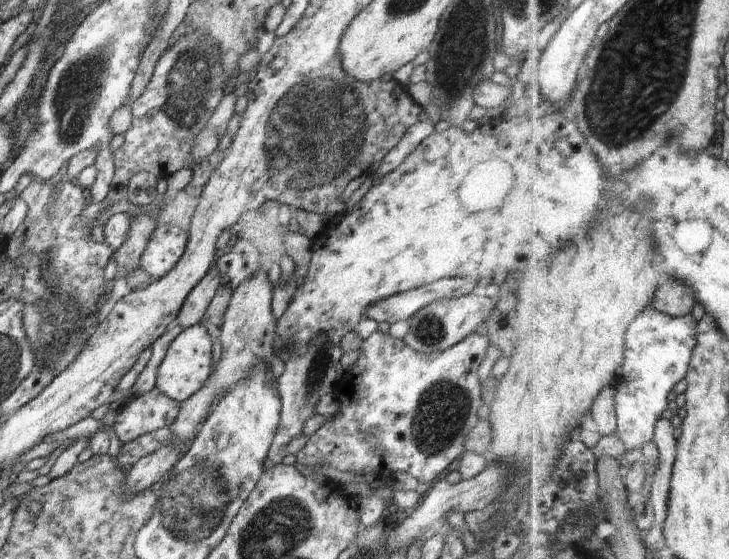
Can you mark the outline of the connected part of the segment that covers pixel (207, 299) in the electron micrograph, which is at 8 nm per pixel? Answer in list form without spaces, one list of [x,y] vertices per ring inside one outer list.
[[[215,265],[210,267],[186,297],[173,323],[183,329],[198,324],[220,286],[220,279],[219,268]]]

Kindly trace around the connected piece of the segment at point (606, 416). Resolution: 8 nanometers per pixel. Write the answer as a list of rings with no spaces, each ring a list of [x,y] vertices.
[[[608,385],[596,399],[591,412],[600,434],[604,437],[616,433],[619,427],[616,395],[616,388]]]

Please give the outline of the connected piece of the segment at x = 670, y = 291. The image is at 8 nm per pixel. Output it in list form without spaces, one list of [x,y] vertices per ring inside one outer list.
[[[670,279],[657,290],[657,297],[652,306],[657,311],[675,317],[684,317],[696,308],[698,302],[699,298],[693,286],[682,281],[678,282],[678,279]]]

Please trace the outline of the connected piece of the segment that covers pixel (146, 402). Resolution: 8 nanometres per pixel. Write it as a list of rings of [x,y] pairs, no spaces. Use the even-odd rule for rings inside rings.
[[[156,386],[144,394],[126,398],[112,428],[120,442],[129,443],[155,430],[169,428],[179,410],[180,404]]]

